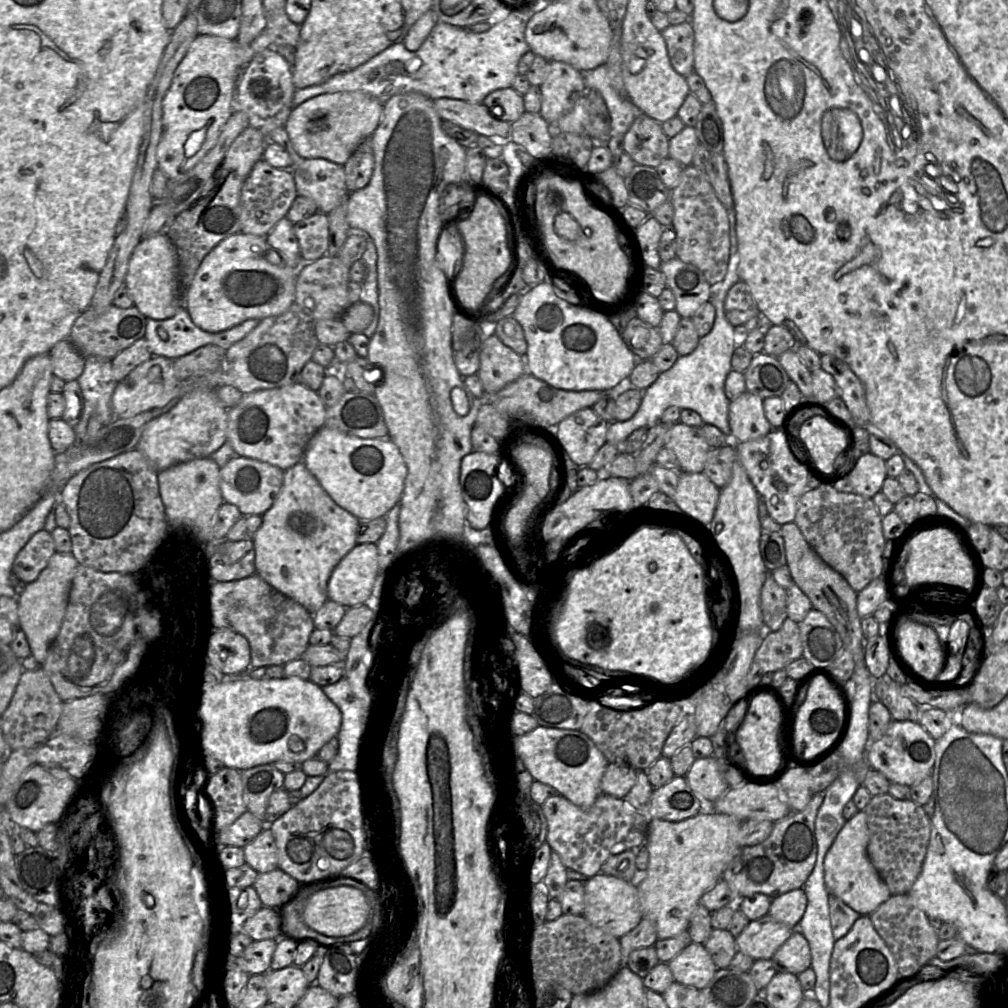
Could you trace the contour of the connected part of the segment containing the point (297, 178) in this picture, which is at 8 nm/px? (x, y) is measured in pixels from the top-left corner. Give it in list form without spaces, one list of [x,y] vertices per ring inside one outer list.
[[[304,159],[298,166],[294,166],[292,161],[292,169],[296,191],[298,196],[304,196],[313,199],[318,207],[318,211],[324,214],[332,212],[342,201],[347,199],[349,191],[347,189],[345,173],[343,165],[328,161],[326,159]]]

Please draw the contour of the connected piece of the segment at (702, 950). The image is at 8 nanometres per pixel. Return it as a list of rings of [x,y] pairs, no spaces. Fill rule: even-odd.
[[[691,942],[668,965],[675,982],[703,990],[713,979],[717,967],[704,944]]]

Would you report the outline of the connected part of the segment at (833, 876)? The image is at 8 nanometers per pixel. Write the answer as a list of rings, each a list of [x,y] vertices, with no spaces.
[[[859,811],[845,822],[824,860],[824,879],[829,893],[840,898],[860,915],[872,914],[892,896],[868,857],[868,841],[867,817],[864,811]]]

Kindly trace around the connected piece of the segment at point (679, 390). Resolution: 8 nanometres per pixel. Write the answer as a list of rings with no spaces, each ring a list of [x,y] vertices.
[[[734,207],[727,212],[730,230],[730,260],[724,279],[716,286],[711,286],[710,302],[716,312],[712,330],[707,335],[700,337],[696,349],[691,354],[679,356],[669,370],[660,373],[657,380],[643,391],[641,405],[631,419],[609,423],[606,441],[612,445],[623,442],[633,431],[643,426],[653,426],[660,422],[663,412],[670,406],[678,407],[681,410],[694,410],[701,416],[703,423],[714,425],[724,434],[730,435],[728,421],[730,400],[725,394],[724,385],[727,375],[732,370],[731,358],[736,346],[740,343],[740,337],[739,330],[733,327],[725,316],[724,303],[728,291],[740,279],[738,275],[736,212]]]

